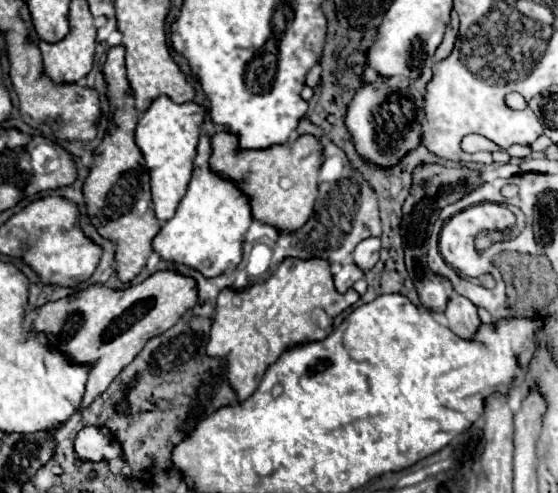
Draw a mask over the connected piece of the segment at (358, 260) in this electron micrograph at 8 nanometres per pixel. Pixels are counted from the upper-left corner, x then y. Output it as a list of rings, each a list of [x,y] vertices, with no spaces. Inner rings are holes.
[[[365,238],[353,250],[353,264],[359,266],[363,272],[371,270],[379,260],[379,248],[381,248],[379,238]]]

